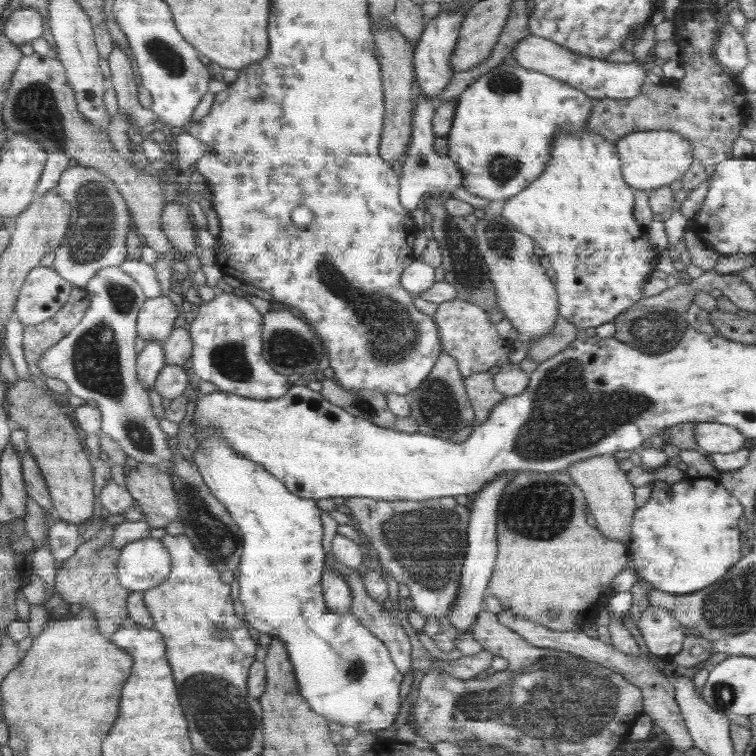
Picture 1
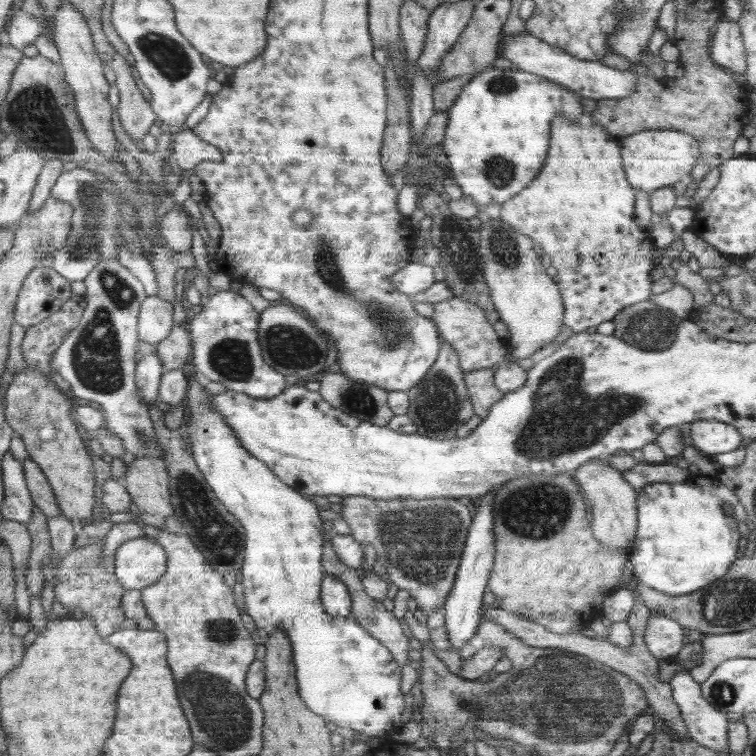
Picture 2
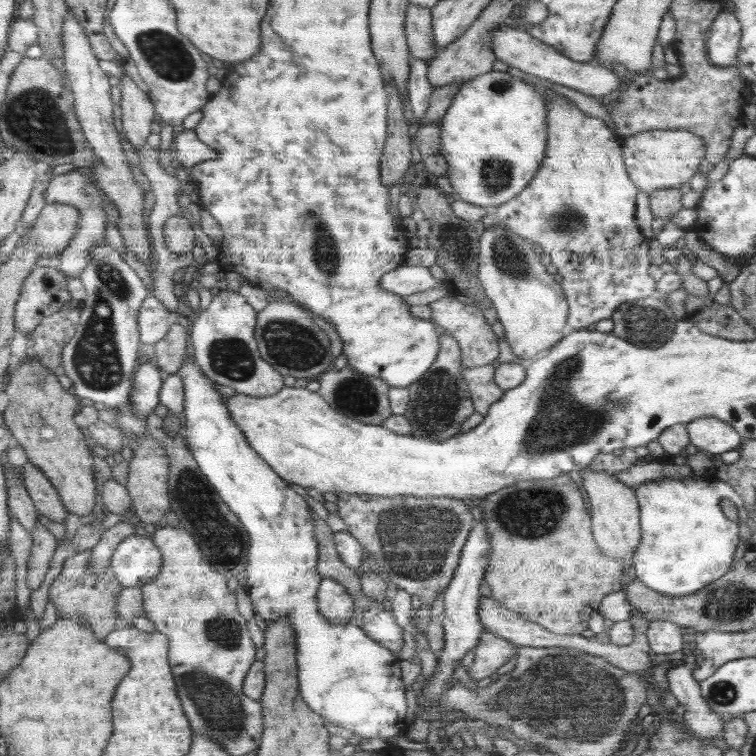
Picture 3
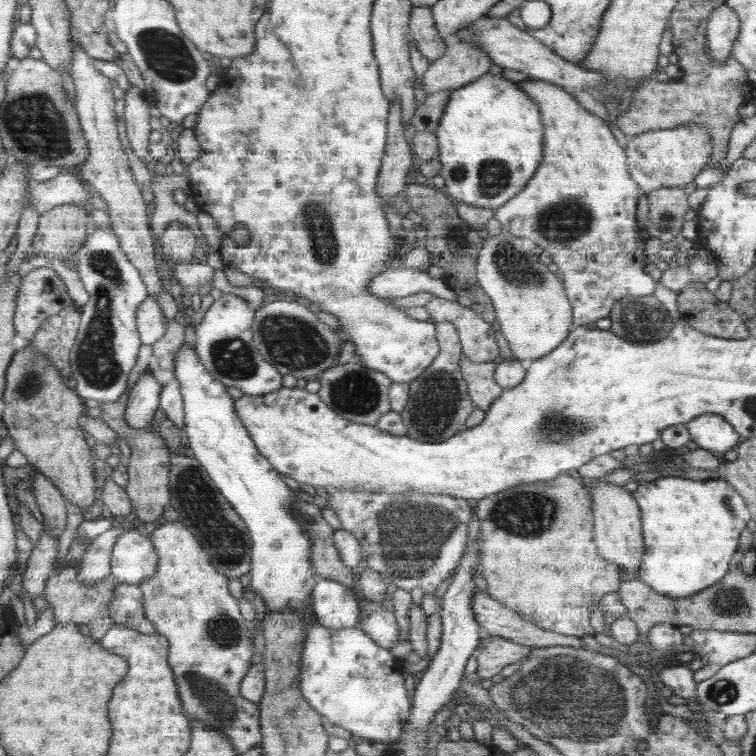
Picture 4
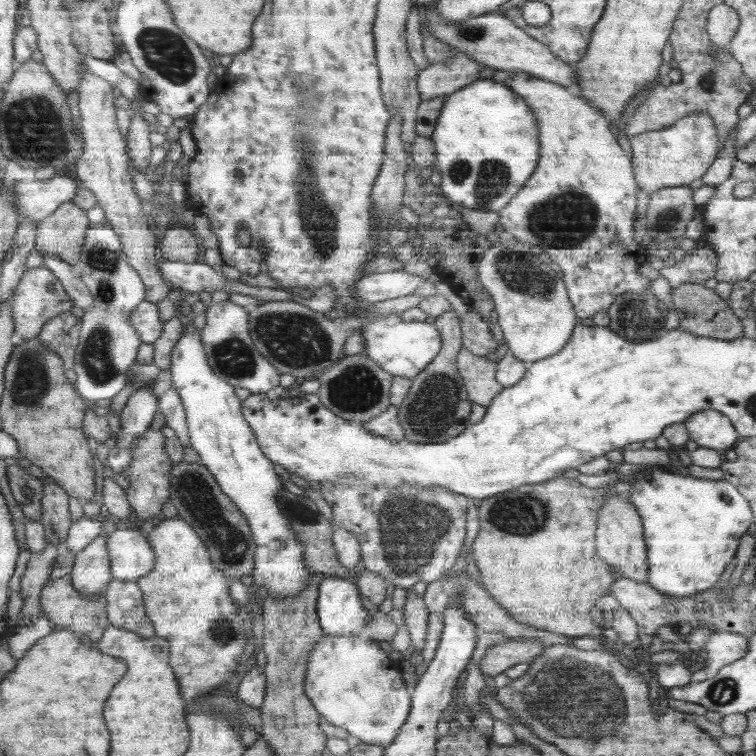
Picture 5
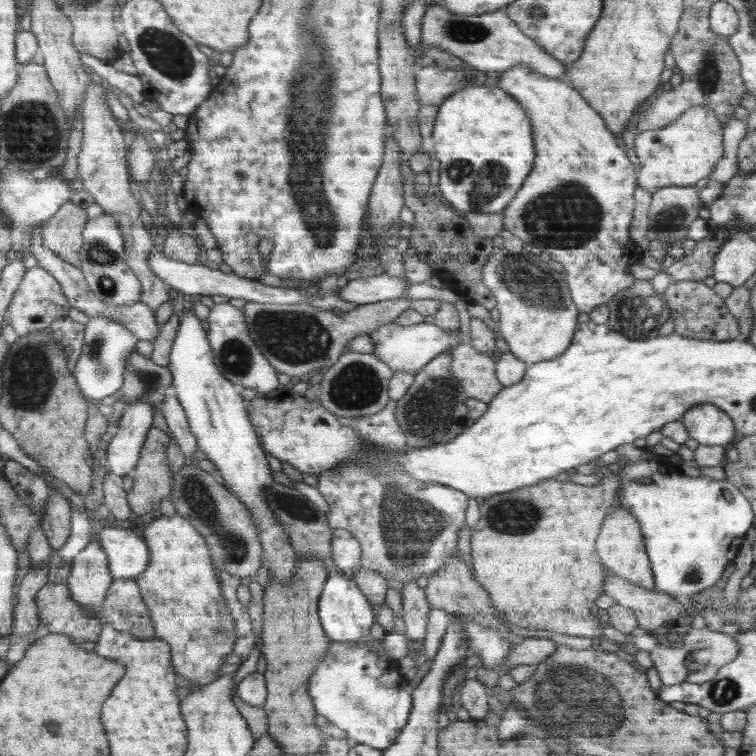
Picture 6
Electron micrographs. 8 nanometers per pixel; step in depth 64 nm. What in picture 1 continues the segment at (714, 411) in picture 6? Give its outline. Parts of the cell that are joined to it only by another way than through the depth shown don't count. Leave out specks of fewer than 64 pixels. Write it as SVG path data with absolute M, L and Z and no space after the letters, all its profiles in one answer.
M697 423L697 444L711 455L715 452L726 454L744 448L746 436L740 429L729 424Z

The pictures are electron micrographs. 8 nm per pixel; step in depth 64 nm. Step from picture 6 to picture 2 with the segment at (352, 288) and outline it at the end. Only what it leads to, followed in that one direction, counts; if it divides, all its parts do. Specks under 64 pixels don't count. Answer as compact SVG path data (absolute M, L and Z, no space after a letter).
M414 261L414 264L408 264L393 276L390 276L390 281L398 291L410 296L430 288L436 282L432 269L431 266Z

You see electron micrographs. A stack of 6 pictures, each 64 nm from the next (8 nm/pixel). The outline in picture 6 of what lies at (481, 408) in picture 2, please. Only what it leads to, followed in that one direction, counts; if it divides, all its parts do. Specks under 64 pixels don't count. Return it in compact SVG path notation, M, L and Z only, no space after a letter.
M468 340L453 348L450 356L450 371L460 381L462 390L468 398L478 399L488 404L499 391L504 390L504 385L497 380L495 356L478 352Z

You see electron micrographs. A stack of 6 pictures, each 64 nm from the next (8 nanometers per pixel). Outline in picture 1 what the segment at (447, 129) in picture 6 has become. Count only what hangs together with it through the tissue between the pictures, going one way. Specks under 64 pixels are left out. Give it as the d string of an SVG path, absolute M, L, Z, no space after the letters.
M503 62L472 82L458 100L447 138L448 156L464 174L464 188L492 201L512 199L543 174L552 159L555 139L562 132L574 135L586 129L597 104L586 92L558 77Z

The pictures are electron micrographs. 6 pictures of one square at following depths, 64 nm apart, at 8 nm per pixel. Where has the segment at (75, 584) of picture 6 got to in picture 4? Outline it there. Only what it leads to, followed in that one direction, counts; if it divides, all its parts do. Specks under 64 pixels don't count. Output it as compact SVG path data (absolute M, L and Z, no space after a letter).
M118 526L92 539L80 557L79 580L85 584L95 584L110 577L112 548L122 534L126 534L126 528Z

